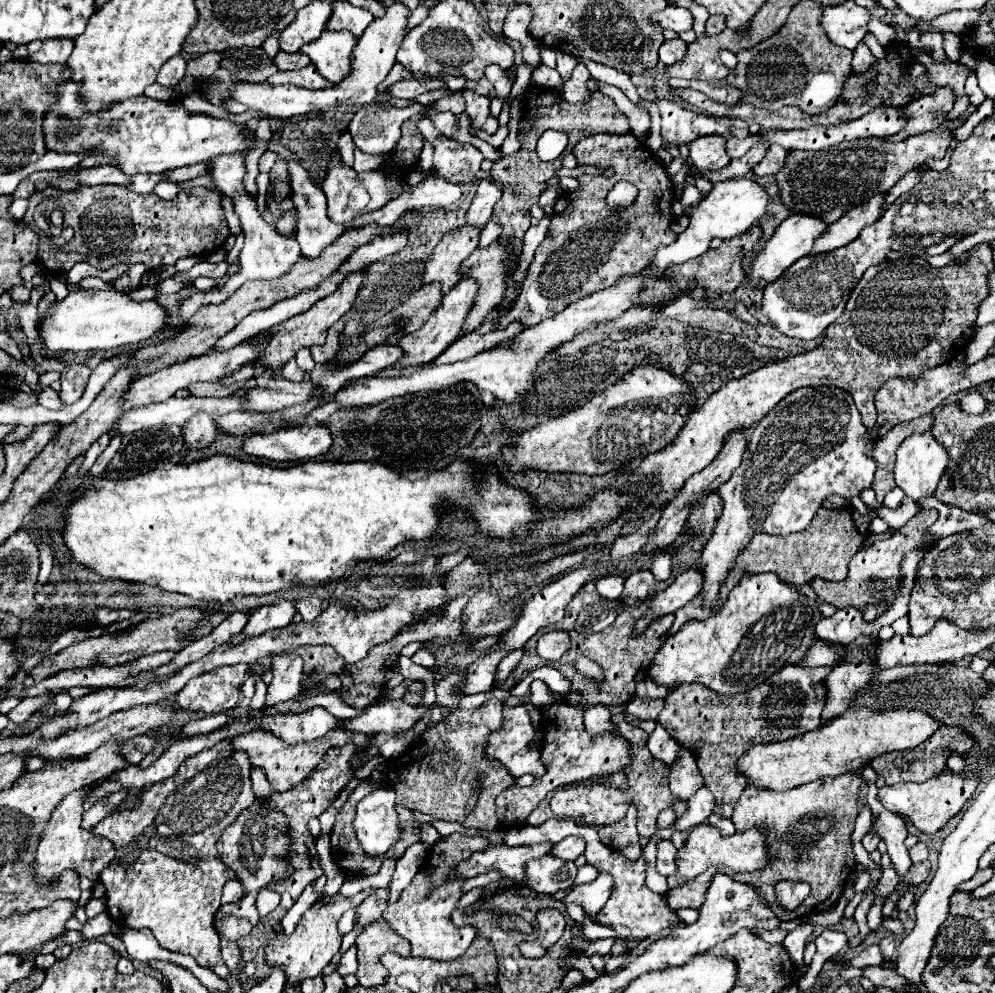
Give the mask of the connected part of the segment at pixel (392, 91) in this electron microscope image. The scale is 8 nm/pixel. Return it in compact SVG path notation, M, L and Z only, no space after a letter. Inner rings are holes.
M403 79L403 81L397 81L393 85L387 87L387 93L391 97L401 97L401 99L415 99L417 95L425 93L425 91L433 91L437 87L443 87L445 81L437 81L437 79L431 79L431 81L417 81L417 79Z

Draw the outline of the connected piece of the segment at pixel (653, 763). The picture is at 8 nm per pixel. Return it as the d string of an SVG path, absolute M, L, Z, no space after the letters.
M615 713L613 715L613 723L617 725L619 733L631 743L631 763L625 769L625 777L627 777L627 801L633 803L639 811L639 819L637 819L637 829L639 835L653 835L655 829L655 817L659 815L659 811L673 807L677 811L677 815L683 815L687 809L687 803L681 801L673 801L673 795L669 793L669 783L667 783L667 773L669 773L669 765L653 759L653 755L649 753L649 749L645 747L647 741L647 733L641 727L633 727L631 723L627 723L623 713Z

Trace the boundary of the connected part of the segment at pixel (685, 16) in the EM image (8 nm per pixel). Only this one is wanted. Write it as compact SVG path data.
M667 5L663 11L649 15L649 21L663 27L663 29L671 29L675 33L687 31L693 25L693 17L687 9L683 7L675 7L675 5Z

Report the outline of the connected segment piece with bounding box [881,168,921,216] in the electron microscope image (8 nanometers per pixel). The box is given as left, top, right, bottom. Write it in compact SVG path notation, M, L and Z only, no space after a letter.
M919 168L910 171L905 177L903 177L903 179L899 180L897 184L888 191L881 216L883 216L885 211L897 198L909 192L917 183L919 183L920 180L921 171Z

